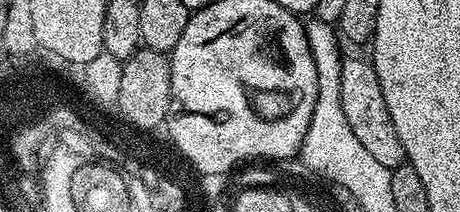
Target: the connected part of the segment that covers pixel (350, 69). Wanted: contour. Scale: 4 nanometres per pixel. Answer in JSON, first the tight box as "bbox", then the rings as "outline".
{"bbox":[342,58,406,169],"outline":[[[345,58],[342,65],[342,113],[346,113],[346,121],[350,121],[354,137],[362,141],[362,146],[381,165],[391,169],[401,167],[406,161],[402,137],[398,137],[398,129],[394,129],[394,121],[390,121],[390,109],[386,109],[386,97],[382,97],[382,87],[378,85],[378,73],[374,73],[367,58]]]}

